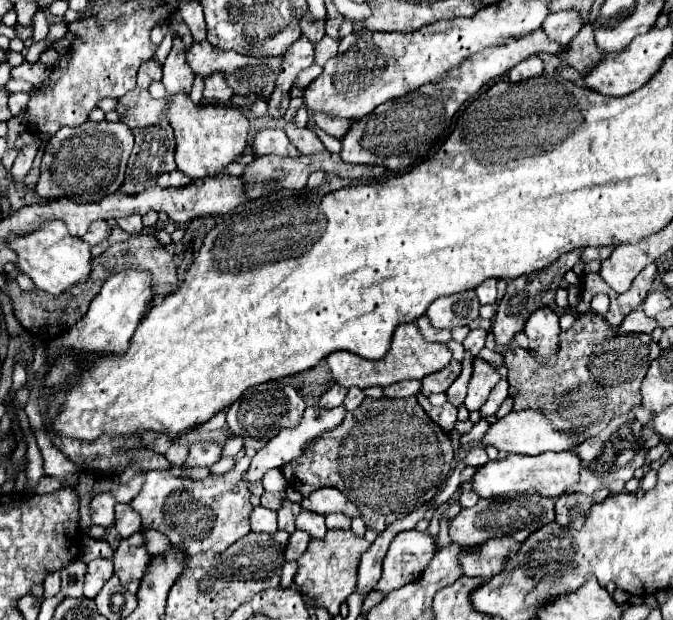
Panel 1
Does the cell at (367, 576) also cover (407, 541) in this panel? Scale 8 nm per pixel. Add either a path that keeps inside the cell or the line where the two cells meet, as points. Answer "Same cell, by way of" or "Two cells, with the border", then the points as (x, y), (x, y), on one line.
Two cells, with the border (374, 590), (381, 579), (382, 563), (393, 538), (402, 531), (415, 529)

